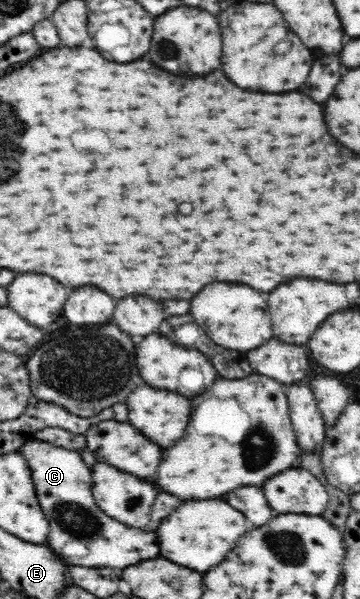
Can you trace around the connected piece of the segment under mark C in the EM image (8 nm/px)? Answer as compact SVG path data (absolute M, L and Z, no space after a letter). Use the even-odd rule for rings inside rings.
M29 437L18 449L29 465L40 507L50 523L45 542L68 566L89 568L123 568L142 560L159 557L158 536L155 530L137 530L107 516L94 501L91 469L79 452L50 442ZM81 542L81 554L67 552L65 546Z

